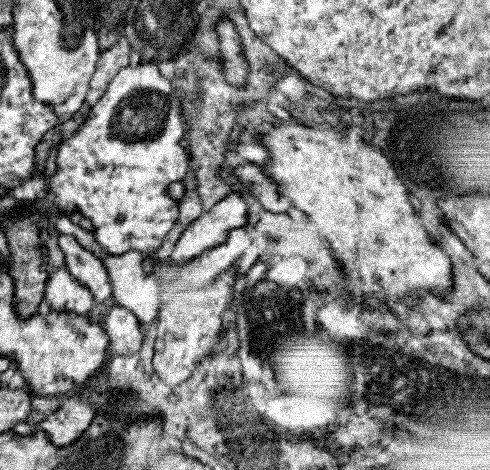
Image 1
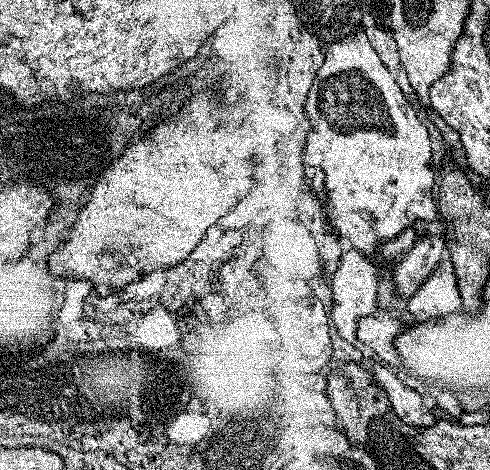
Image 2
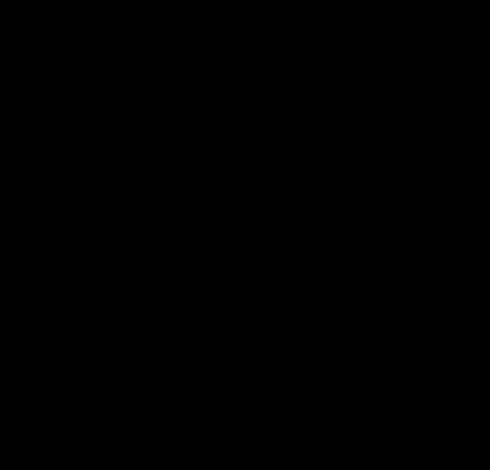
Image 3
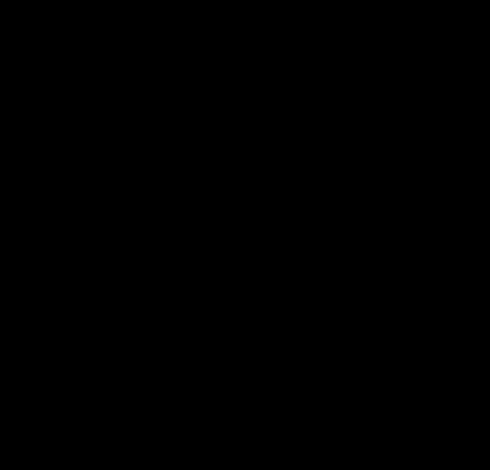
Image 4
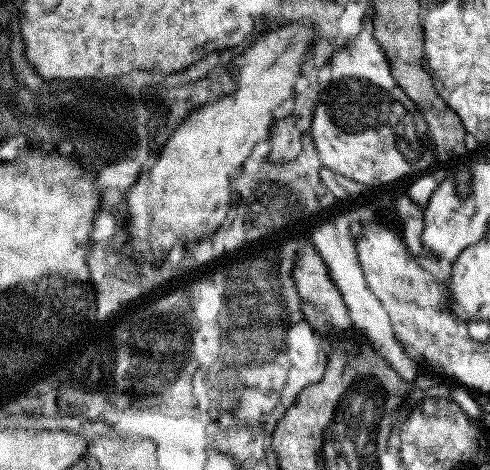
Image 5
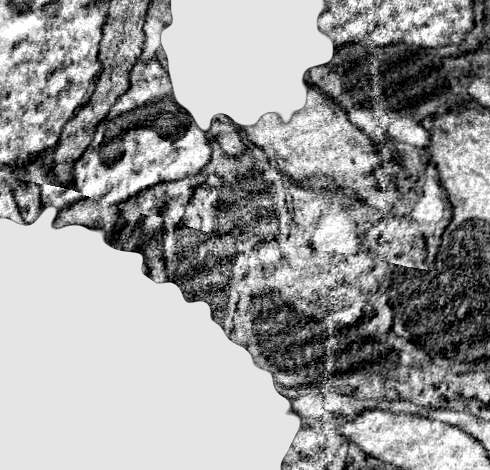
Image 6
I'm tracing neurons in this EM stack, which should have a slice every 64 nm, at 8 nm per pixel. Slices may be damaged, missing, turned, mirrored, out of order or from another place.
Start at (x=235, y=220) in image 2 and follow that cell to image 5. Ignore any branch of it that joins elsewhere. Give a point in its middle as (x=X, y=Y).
(x=286, y=140)

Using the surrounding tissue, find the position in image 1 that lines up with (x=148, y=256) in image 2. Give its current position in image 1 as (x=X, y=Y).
(x=348, y=231)

